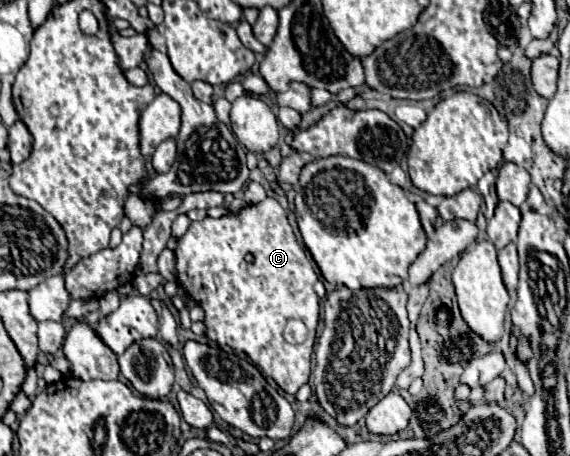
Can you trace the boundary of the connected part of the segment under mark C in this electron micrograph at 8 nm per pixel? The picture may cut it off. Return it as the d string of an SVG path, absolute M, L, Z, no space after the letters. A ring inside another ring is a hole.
M265 198L259 204L247 204L237 214L225 214L221 218L207 216L201 222L191 222L187 234L177 240L175 256L181 286L205 310L207 338L221 346L231 346L245 352L265 376L273 378L277 386L289 394L295 394L303 384L309 382L311 352L319 324L319 298L313 290L317 274L305 248L295 238L285 210L275 198ZM247 254L253 256L253 262L245 260ZM291 318L303 320L309 330L309 338L301 344L289 344L283 338L283 328Z

